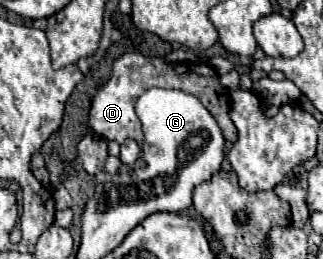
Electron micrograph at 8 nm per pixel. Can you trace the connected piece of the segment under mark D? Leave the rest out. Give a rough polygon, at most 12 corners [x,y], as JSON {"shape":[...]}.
{"shape":[[123,54],[91,102],[105,140],[143,146],[135,100],[153,86],[195,94],[235,142],[229,94],[203,62]]}

